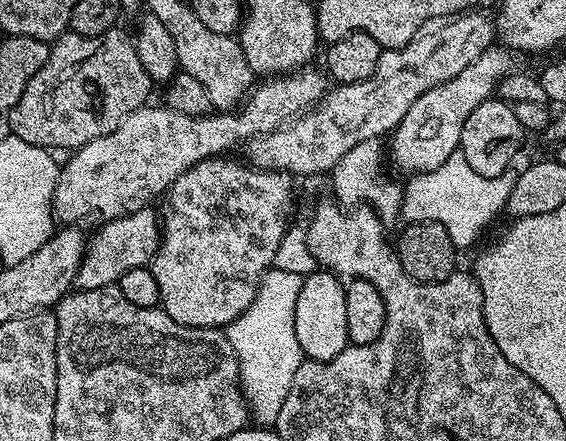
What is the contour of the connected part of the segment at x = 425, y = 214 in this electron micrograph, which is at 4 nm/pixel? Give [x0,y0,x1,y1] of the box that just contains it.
[401,151,516,251]

